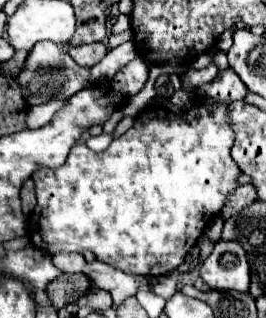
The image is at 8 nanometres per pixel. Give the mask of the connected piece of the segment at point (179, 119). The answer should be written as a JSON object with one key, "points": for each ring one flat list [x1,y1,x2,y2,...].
{"points":[[196,96,192,100,192,108,186,110,182,116,176,116,176,114,168,112,166,108,162,108,162,106,148,106,148,110,142,110,136,116,134,126,128,132,124,132,122,136,114,138,104,152,94,152,86,144,76,142,70,148,70,154,68,154,68,158,66,158,66,162,62,166,58,166,58,168,38,168,38,172,34,172,32,180,36,184,38,204,36,204,34,212,28,218,28,236,30,236,30,240,32,240,32,244,36,248,42,248,42,252,48,252,48,254,86,252,86,250,90,250,100,262,106,262,106,264,110,264,110,266,114,266,114,268,118,268,122,272,142,274,142,276,152,276,152,278,164,276,164,274,176,270,184,262,184,256,196,244,196,240,204,232,208,220,220,214,228,194,238,186,236,176,240,174,240,168,230,158,232,142,234,142,234,132,228,126,226,104,214,104,210,100,200,100,200,96]]}

